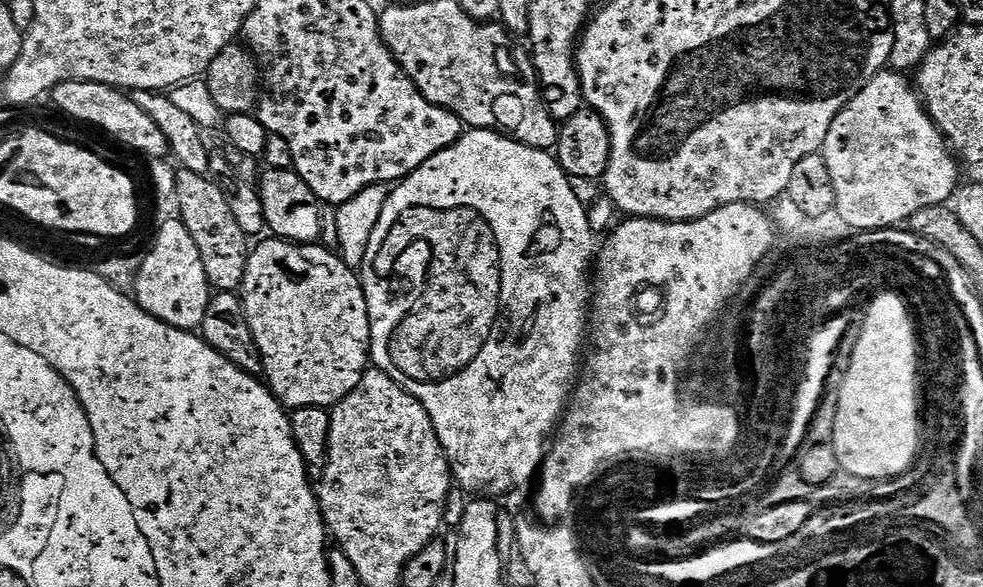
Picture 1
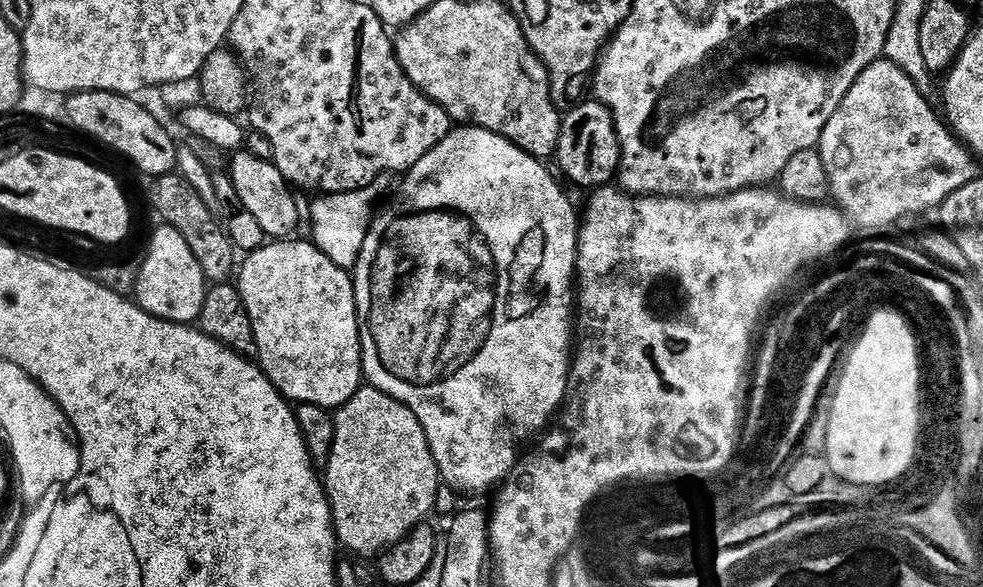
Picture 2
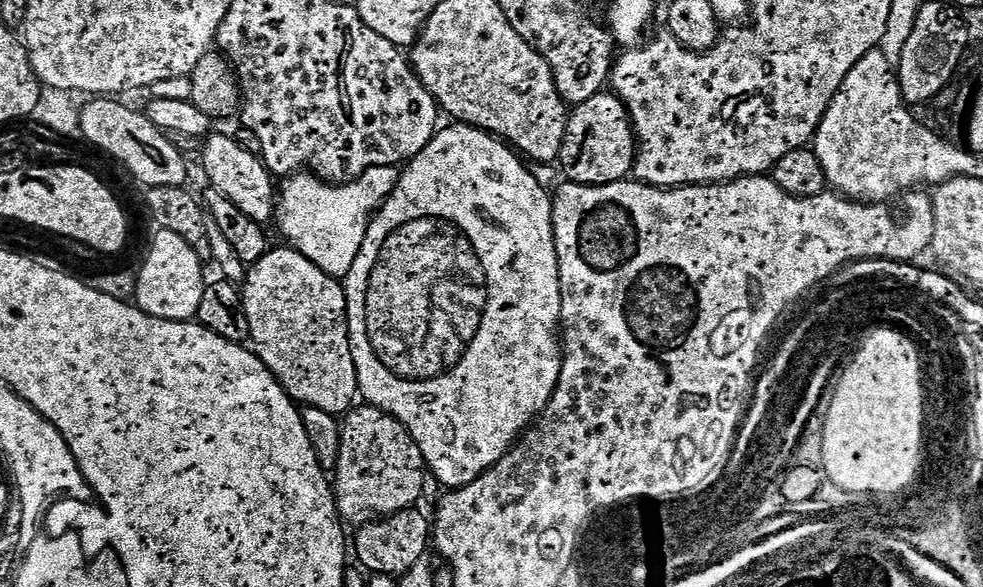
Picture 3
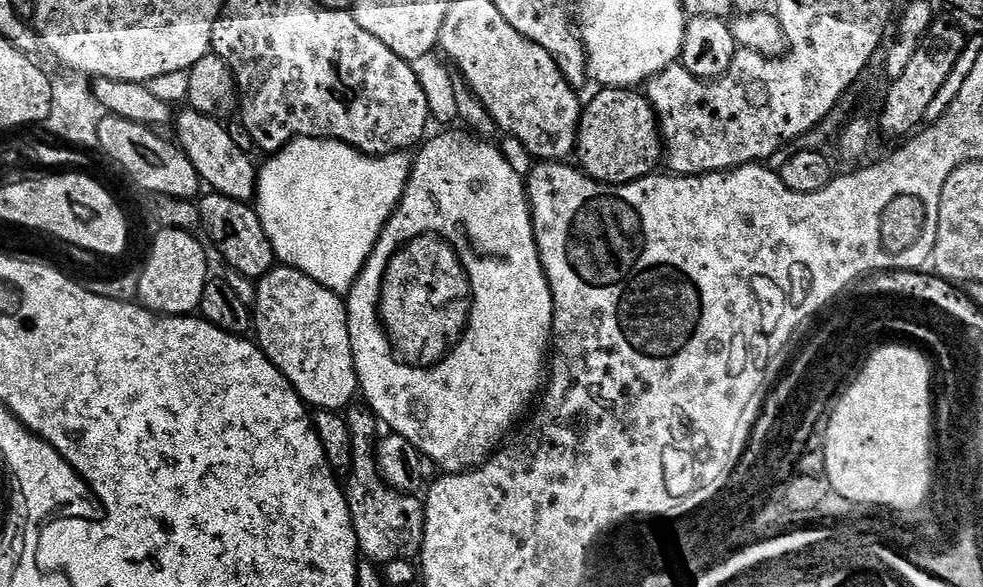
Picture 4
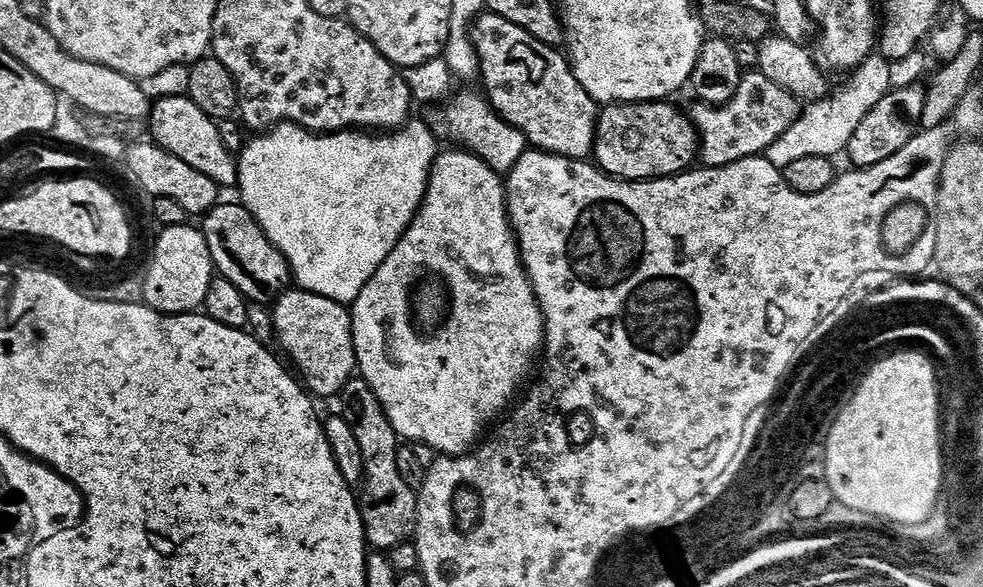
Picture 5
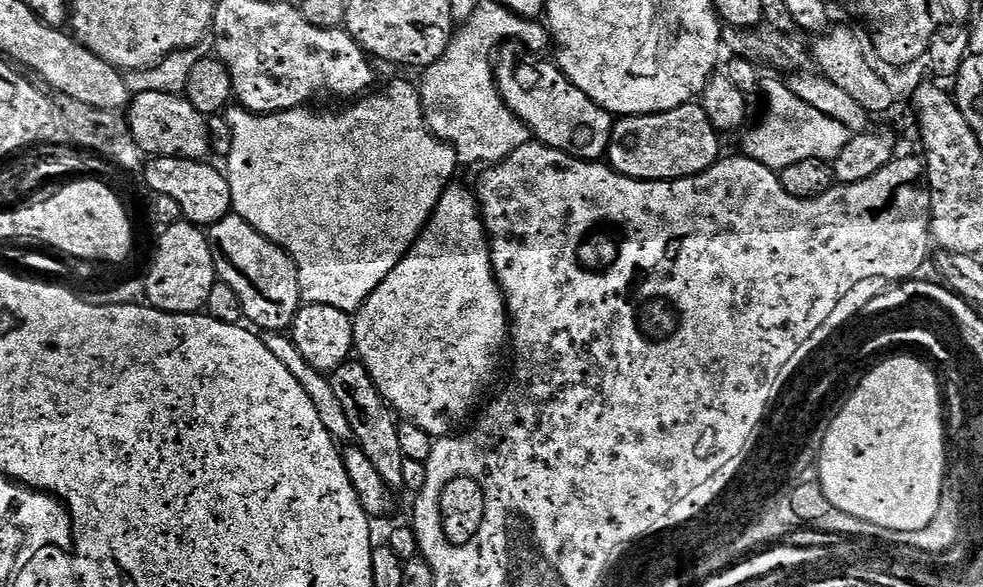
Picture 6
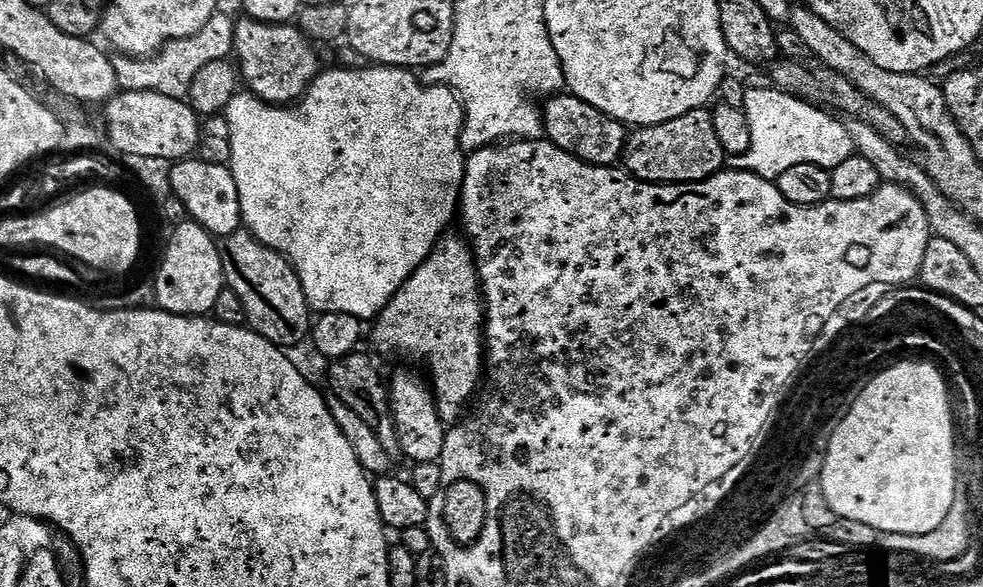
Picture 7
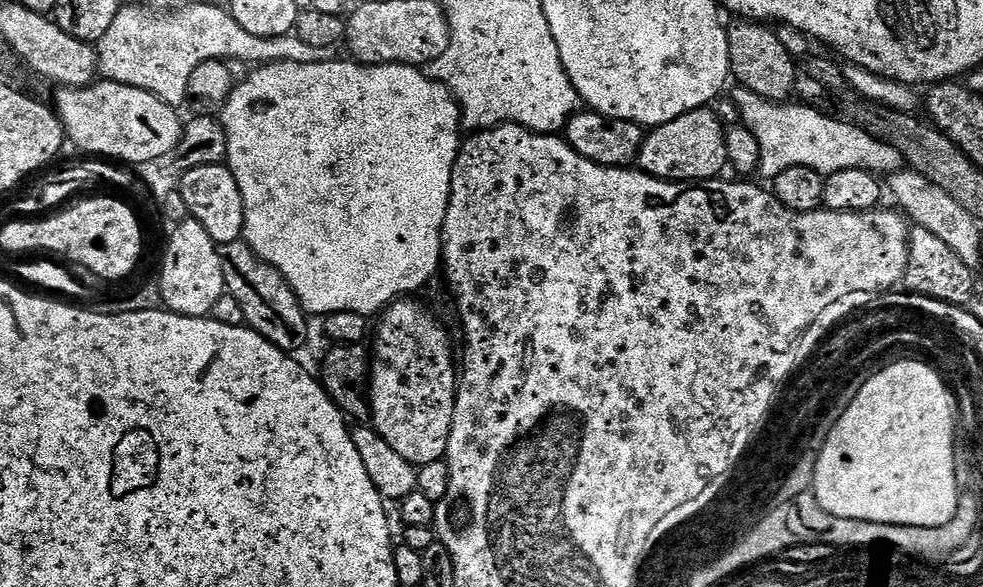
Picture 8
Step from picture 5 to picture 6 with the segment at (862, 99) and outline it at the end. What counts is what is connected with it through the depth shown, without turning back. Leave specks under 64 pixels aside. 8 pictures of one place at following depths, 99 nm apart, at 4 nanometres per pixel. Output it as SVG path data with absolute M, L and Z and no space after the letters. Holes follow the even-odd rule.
M768 79L772 80L764 84L764 117L761 118L760 125L745 138L743 155L754 162L762 162L762 166L773 170L781 170L807 159L835 161L836 156L842 154L842 150L848 145L848 128L842 126L842 122L834 122L834 118L822 114L822 110L806 106L806 102L796 97L783 79Z

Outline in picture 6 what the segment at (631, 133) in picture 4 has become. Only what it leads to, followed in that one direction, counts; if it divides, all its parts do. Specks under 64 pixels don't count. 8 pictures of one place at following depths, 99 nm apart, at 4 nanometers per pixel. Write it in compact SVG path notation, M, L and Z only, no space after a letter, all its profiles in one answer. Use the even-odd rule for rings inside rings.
M693 102L658 114L619 117L612 125L612 137L606 160L614 171L635 180L681 180L702 174L706 169L716 165L722 156L720 140L721 133L717 132L710 118L706 118L703 103Z

